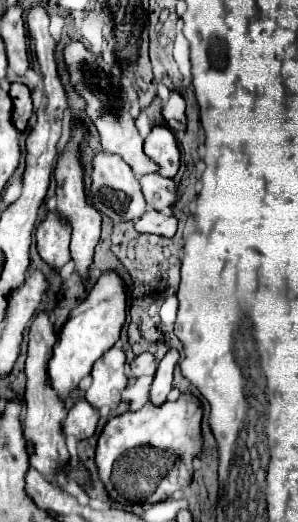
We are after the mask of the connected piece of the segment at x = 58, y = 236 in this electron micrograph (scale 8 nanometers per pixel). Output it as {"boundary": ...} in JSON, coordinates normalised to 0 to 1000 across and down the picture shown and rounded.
{"boundary":[[[161,406],[141,429],[121,437],[128,487],[188,521],[201,521],[201,513],[235,502],[235,448],[235,429],[195,406]]]}

